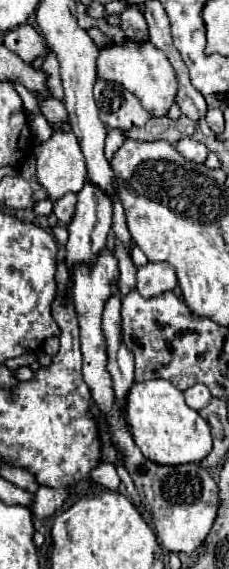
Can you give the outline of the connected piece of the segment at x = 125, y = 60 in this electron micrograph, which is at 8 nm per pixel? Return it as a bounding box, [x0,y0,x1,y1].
[97,38,179,116]

